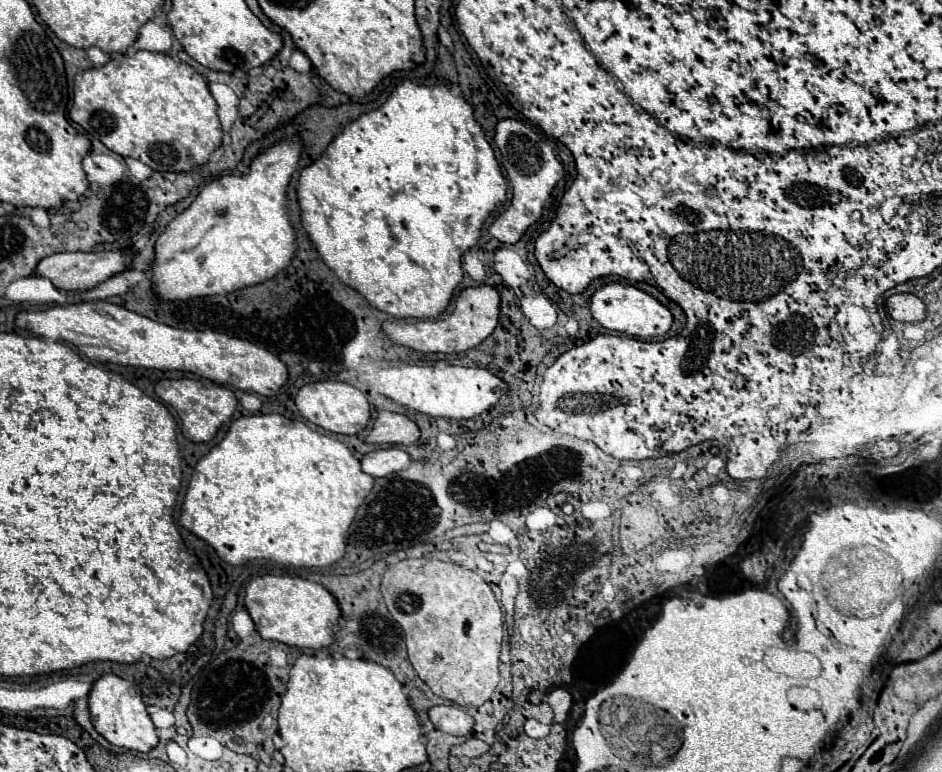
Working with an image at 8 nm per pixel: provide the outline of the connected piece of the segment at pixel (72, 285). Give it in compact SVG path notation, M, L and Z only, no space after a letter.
M105 250L105 252L59 252L59 254L51 254L47 258L43 258L37 268L35 268L35 276L41 278L49 278L53 282L55 288L59 290L89 290L101 282L105 282L107 278L121 274L127 270L127 264L131 262L133 254L121 254L119 250Z

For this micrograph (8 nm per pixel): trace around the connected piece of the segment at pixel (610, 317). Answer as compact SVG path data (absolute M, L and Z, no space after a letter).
M607 282L595 294L591 296L591 314L593 318L609 330L619 330L629 336L639 338L655 338L669 332L673 324L673 314L667 306L663 306L655 296L631 286L631 284L619 284L619 282Z

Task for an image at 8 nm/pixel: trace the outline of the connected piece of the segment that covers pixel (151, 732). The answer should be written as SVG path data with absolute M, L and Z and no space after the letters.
M105 674L93 684L93 688L89 692L89 714L91 714L91 722L93 722L95 730L107 742L111 742L115 746L147 754L159 742L157 734L155 734L155 726L141 700L139 688L115 674Z

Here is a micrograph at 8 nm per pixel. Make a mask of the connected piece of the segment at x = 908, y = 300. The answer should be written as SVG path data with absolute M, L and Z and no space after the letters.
M893 294L885 306L889 316L897 322L919 322L925 318L925 304L913 294Z

